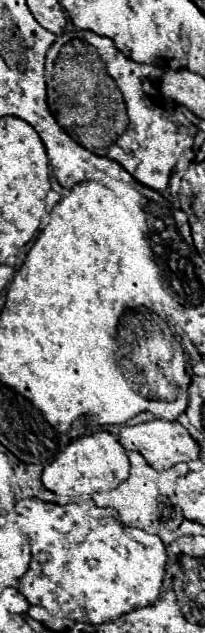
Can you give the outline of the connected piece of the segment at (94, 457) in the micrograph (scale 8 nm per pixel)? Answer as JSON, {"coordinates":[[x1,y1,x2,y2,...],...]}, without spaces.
{"coordinates":[[96,432,86,438,70,442,50,464,42,470,42,486,58,496,84,498,92,492,110,492,128,478,128,454,110,432]]}

